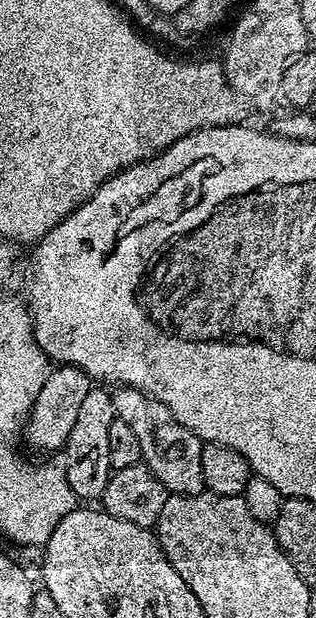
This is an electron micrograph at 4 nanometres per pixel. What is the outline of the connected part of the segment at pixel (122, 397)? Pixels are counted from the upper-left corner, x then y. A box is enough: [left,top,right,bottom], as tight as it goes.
[112,386,204,494]

